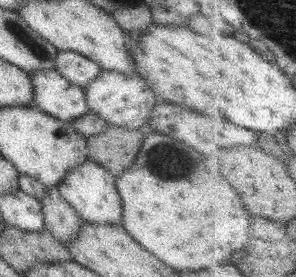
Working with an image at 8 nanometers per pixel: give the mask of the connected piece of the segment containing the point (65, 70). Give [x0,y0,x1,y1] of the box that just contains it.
[54,50,101,88]

